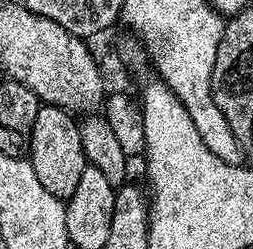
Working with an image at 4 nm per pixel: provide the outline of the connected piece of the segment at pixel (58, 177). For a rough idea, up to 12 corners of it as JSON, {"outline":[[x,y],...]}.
{"outline":[[42,104],[28,145],[52,196],[76,192],[88,165],[79,123]]}

